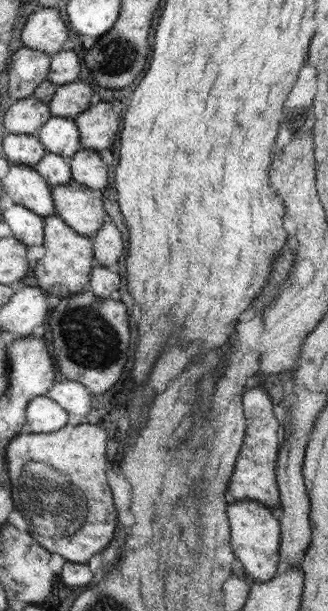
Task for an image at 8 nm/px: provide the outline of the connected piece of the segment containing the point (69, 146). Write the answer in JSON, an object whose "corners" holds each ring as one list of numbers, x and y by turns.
{"corners":[[51,115,36,136,47,151,68,159,83,148,78,126,67,117]]}

